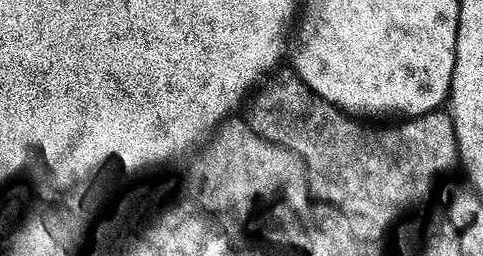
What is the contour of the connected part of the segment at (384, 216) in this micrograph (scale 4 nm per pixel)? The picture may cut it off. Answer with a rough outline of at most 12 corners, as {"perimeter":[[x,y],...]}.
{"perimeter":[[289,68],[243,117],[318,203],[393,226],[459,162],[453,115],[372,130]]}

